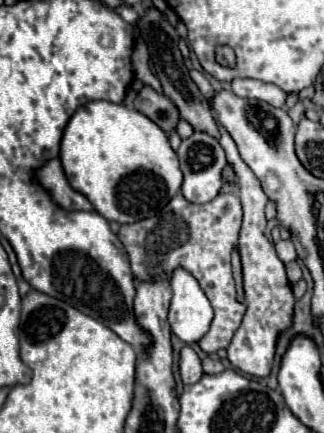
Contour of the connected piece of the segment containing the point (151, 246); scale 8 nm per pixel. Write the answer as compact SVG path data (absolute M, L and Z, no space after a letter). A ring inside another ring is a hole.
M177 194L159 216L145 218L133 224L123 224L119 230L119 240L127 250L131 270L137 282L153 282L155 276L171 276L175 268L185 268L195 276L201 290L207 294L215 318L211 330L199 340L201 350L207 354L227 348L235 330L245 314L245 304L235 296L235 282L231 276L231 254L237 246L237 236L241 228L241 202L235 194L219 194L207 204L193 204Z

